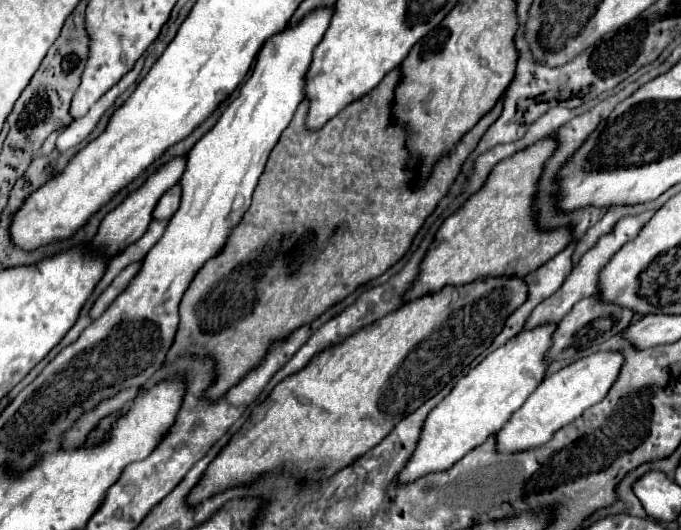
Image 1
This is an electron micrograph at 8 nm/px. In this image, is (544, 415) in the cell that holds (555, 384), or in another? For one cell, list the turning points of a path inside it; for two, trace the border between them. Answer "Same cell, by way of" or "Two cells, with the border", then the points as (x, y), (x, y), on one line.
Same cell, by way of (556, 400)

